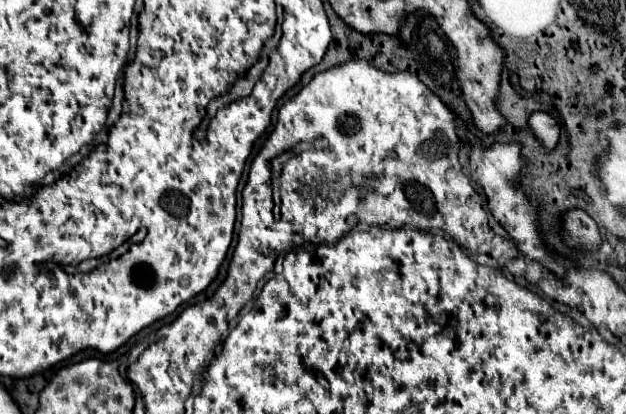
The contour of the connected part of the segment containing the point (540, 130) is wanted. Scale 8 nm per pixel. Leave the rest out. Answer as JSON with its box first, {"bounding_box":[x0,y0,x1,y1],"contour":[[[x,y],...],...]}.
{"bounding_box":[530,111,560,149],"contour":[[[538,111],[536,115],[530,117],[530,127],[534,131],[534,135],[548,147],[554,149],[554,145],[558,143],[560,137],[560,127],[556,123],[556,119],[544,111]]]}

